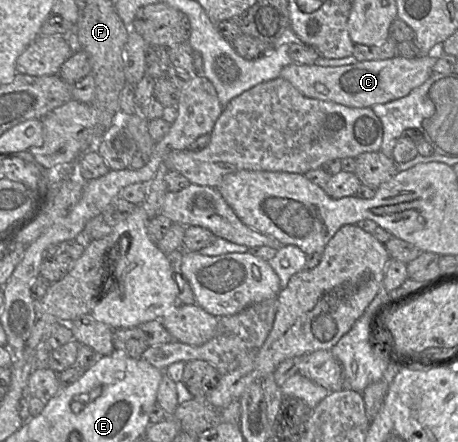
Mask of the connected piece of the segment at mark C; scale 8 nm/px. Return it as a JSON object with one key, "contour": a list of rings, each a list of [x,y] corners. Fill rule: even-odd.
{"contour":[[[438,49],[414,58],[397,54],[389,59],[358,61],[336,67],[291,63],[281,70],[280,77],[309,98],[332,101],[349,107],[372,107],[404,97],[422,85],[434,72],[433,66],[437,58]]]}

